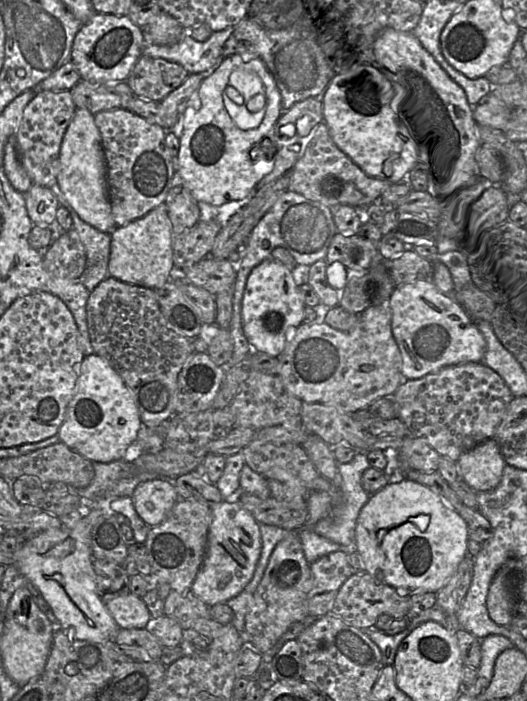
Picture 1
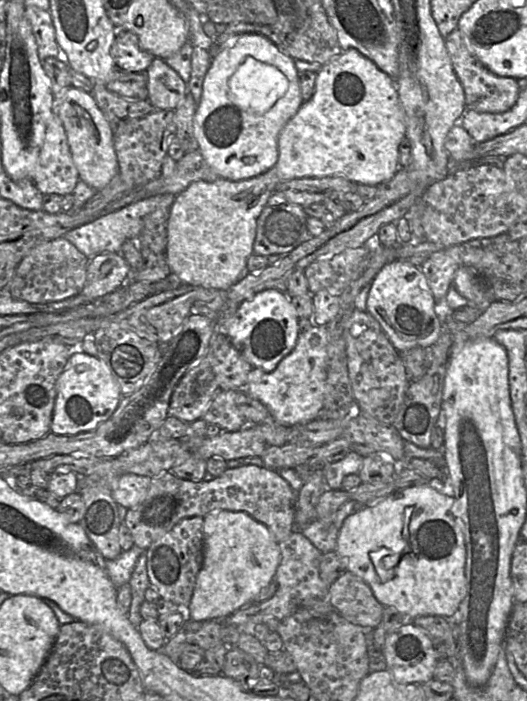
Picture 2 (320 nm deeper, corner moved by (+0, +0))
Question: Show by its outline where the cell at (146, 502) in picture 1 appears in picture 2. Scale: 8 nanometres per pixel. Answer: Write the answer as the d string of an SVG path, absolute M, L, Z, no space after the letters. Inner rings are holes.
M124 474L115 483L111 491L114 501L127 509L136 507L146 497L151 484L151 478L136 474Z

